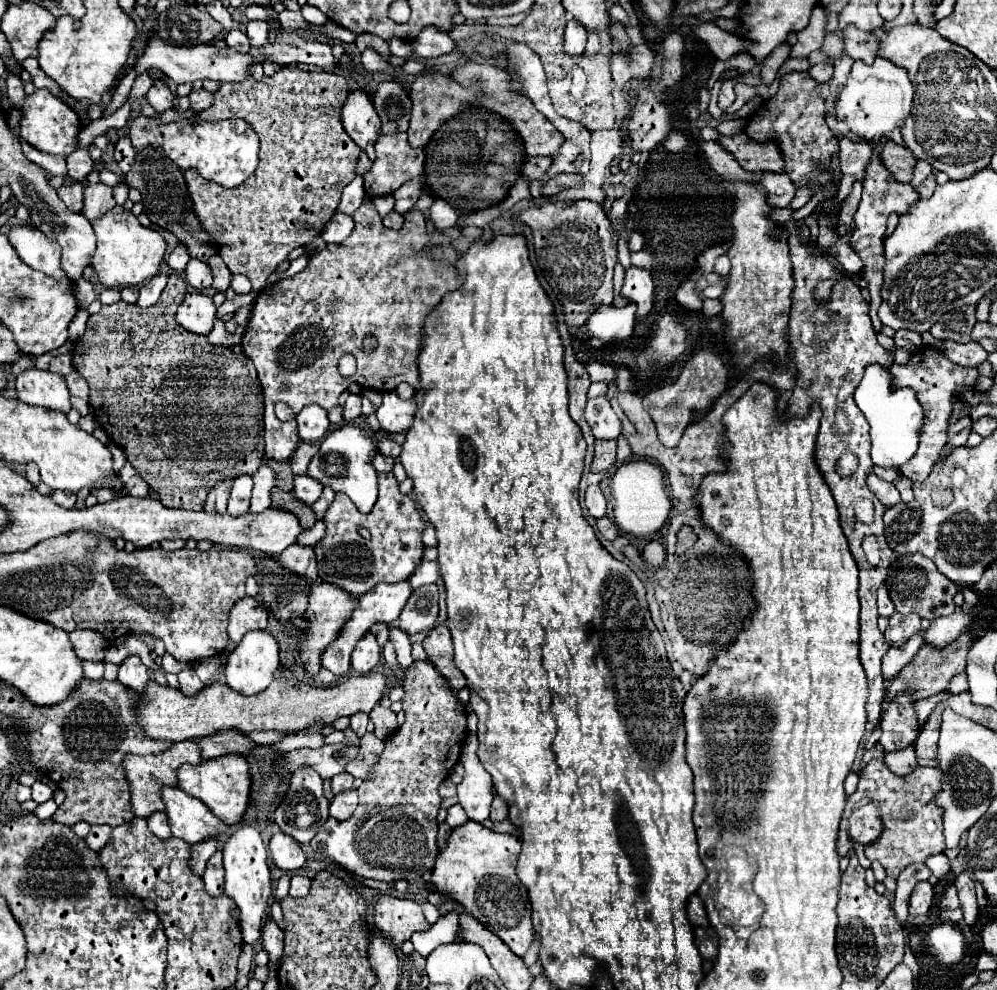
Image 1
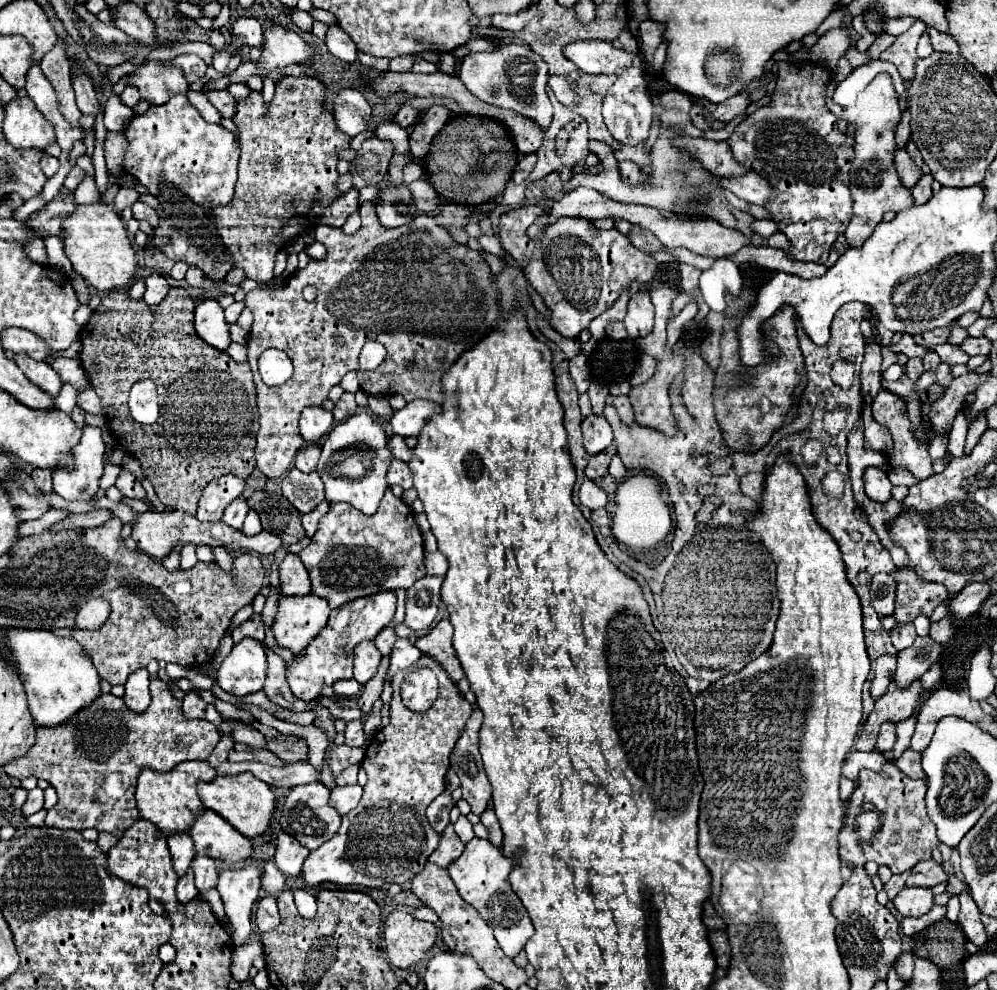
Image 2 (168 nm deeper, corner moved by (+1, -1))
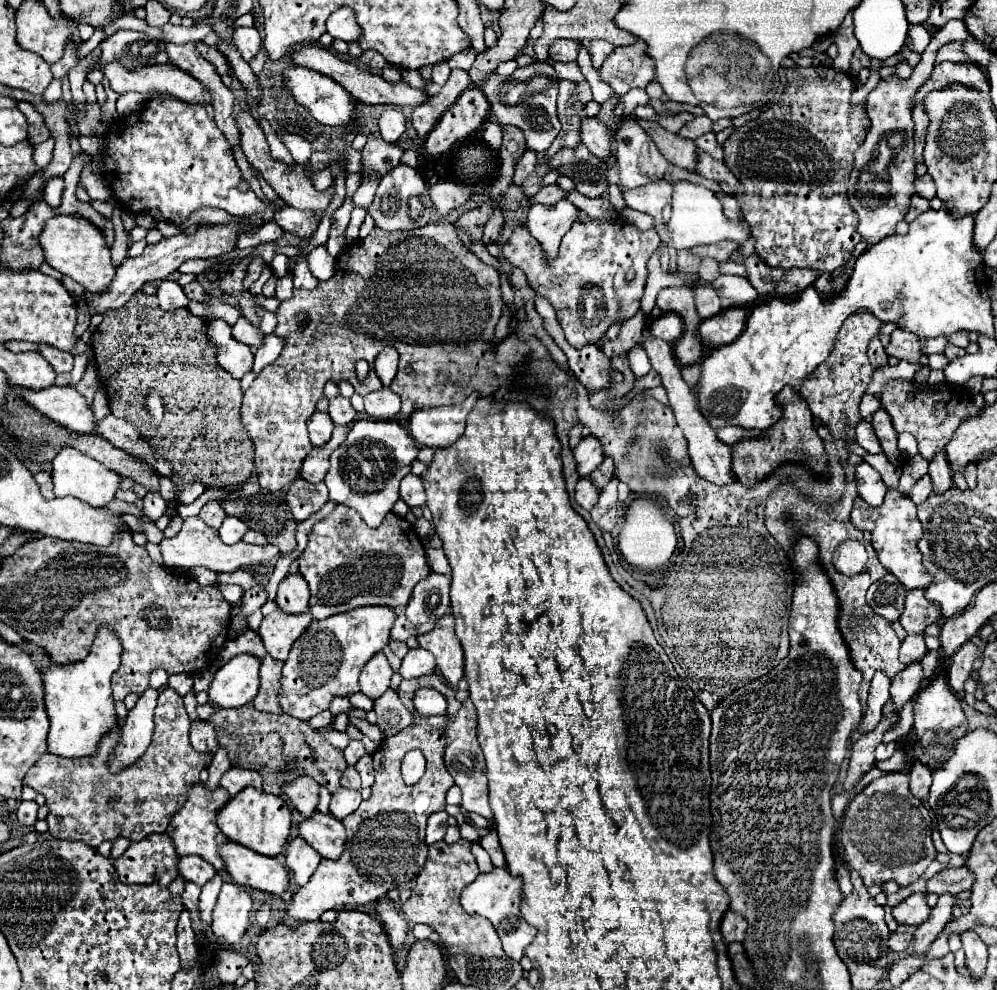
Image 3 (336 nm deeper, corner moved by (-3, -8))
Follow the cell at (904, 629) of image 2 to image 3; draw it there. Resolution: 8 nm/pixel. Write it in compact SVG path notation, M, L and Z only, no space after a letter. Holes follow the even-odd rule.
M908 635L900 647L900 661L904 665L910 665L914 661L920 661L924 657L924 653L926 653L924 637L922 635Z

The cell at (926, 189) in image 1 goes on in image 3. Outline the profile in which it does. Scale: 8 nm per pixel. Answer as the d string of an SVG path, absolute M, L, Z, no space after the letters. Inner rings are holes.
M914 195L912 197L912 203L910 203L910 211L906 213L906 221L908 223L912 223L918 215L922 215L924 211L928 211L930 209L930 205L928 205L928 199L924 199L924 197L920 197L920 195Z

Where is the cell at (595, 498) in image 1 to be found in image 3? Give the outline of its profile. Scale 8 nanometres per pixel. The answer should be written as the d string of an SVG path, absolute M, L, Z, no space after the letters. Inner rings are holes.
M580 479L580 481L576 483L576 495L574 495L574 499L576 499L576 503L578 503L580 507L584 507L586 511L590 511L590 509L594 507L594 503L596 503L598 497L600 497L600 493L598 493L598 489L592 485L590 479Z

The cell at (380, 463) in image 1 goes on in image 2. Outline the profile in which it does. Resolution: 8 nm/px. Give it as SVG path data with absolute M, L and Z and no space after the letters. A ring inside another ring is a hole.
M398 458L392 460L392 464L388 468L388 474L386 474L386 480L388 480L390 486L400 484L404 490L412 488L412 472L410 472L408 464L402 462L402 460L398 460Z

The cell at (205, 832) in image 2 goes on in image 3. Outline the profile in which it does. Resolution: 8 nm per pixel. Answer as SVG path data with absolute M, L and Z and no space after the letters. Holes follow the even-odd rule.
M232 841L220 847L220 855L226 861L226 871L238 885L246 885L278 897L290 885L288 869L274 857L260 855Z

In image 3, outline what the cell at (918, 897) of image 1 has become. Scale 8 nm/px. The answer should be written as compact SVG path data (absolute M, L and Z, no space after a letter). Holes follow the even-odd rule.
M914 893L892 909L892 917L896 919L896 923L910 927L918 927L920 923L924 923L924 919L928 919L928 913L930 907L926 905L924 893Z

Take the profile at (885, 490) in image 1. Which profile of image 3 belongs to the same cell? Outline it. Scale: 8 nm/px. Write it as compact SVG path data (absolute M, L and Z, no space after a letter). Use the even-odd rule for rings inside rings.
M860 463L856 467L854 473L854 481L856 481L856 489L858 489L858 497L862 497L868 505L880 505L884 501L884 495L888 491L888 487L884 485L880 473L870 467L868 463Z

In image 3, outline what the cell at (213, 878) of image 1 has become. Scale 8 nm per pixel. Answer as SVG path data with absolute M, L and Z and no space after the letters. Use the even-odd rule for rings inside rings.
M178 857L178 873L186 881L192 881L198 887L202 887L208 879L212 879L212 875L216 871L214 871L214 867L210 863L206 863L200 857Z

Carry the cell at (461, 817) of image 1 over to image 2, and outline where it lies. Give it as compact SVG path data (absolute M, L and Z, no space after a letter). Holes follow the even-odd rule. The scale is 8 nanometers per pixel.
M460 816L460 818L458 818L458 822L454 824L454 830L456 830L456 834L460 836L462 842L466 842L466 840L470 840L470 838L474 836L472 824L470 824L470 820L468 820L466 816Z

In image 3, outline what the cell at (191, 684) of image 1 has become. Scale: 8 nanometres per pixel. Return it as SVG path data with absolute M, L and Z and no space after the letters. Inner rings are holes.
M200 719L194 721L194 725L190 729L190 743L198 753L214 755L218 751L218 743L216 743L216 735L212 735L212 727L208 727Z

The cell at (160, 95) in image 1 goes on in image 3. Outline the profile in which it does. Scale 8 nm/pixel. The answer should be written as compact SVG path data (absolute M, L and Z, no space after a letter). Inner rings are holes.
M108 63L102 67L102 73L104 77L108 79L108 85L116 91L116 93L140 93L144 99L150 99L152 95L172 95L172 97L178 97L180 101L186 101L186 103L200 103L200 105L208 105L212 103L212 97L208 93L208 89L198 81L194 79L192 75L188 75L186 71L174 67L172 63L166 63L166 65L148 65L148 67L124 67L120 63Z

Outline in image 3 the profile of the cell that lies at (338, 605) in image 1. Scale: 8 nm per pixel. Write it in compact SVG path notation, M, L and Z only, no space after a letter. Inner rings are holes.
M276 609L274 613L270 613L262 619L256 633L260 635L268 655L272 655L278 661L284 661L288 657L288 651L290 651L294 639L298 639L300 633L304 633L304 627L308 627L310 621L312 621L312 617L308 613L286 615L284 611Z

